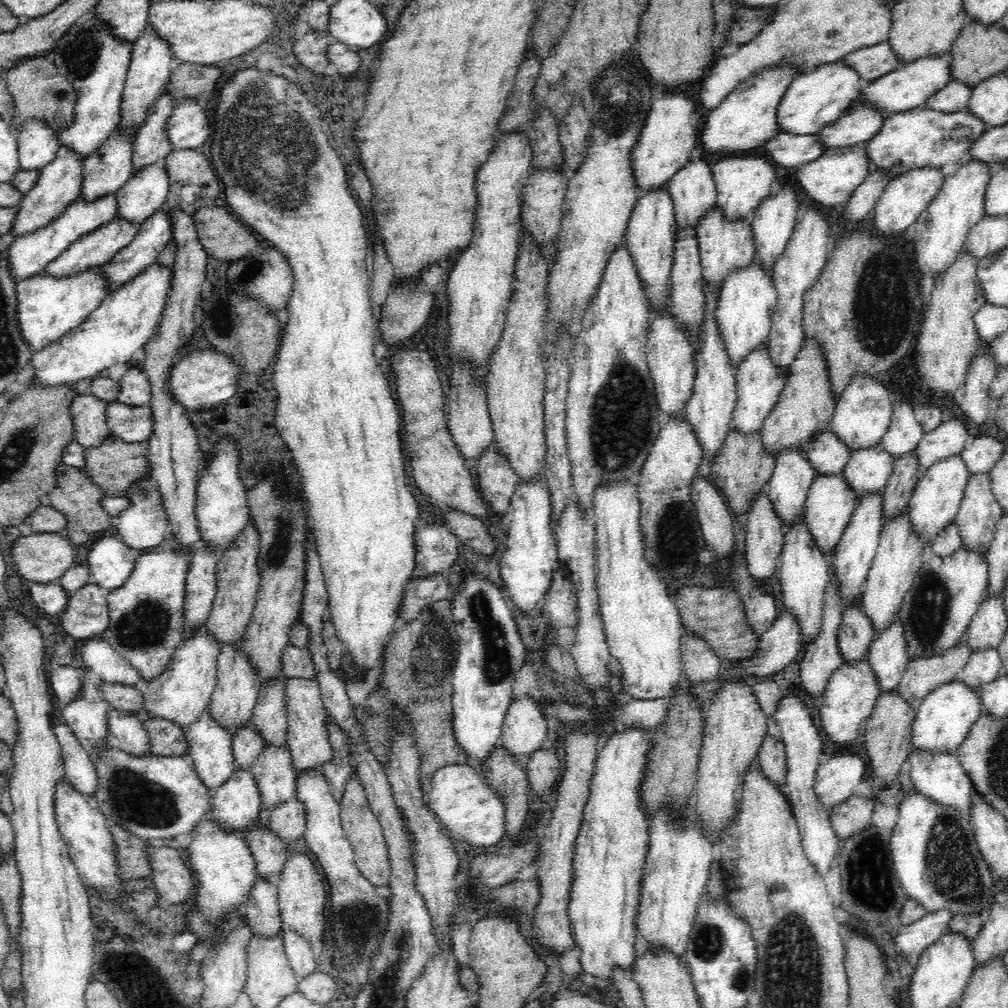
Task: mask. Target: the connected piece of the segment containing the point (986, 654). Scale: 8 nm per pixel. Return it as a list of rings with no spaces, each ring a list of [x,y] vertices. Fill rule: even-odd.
[[[994,645],[973,650],[963,666],[960,677],[967,684],[982,690],[986,681],[992,680],[1000,673],[1002,657],[1000,657],[1000,651],[998,650],[999,647],[994,647]]]

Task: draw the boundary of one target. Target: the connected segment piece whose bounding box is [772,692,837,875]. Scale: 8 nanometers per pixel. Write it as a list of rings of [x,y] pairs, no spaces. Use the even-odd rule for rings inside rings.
[[[794,692],[784,694],[776,705],[776,712],[772,714],[778,728],[782,731],[782,739],[785,744],[787,755],[787,773],[785,775],[786,786],[788,786],[788,796],[792,800],[794,816],[802,840],[802,846],[808,859],[818,867],[818,871],[825,875],[830,871],[834,860],[834,850],[836,850],[836,832],[833,828],[830,814],[824,801],[818,797],[814,784],[816,784],[816,775],[819,772],[824,756],[824,738],[818,732],[818,726],[814,724],[811,709],[808,708],[806,700],[800,698]]]

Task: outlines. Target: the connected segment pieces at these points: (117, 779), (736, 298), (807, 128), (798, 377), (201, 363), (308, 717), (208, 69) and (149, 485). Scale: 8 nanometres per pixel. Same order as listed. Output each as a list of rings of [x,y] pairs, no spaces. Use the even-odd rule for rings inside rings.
[[[115,745],[107,746],[100,753],[96,753],[99,761],[98,769],[98,792],[95,799],[111,824],[122,825],[129,832],[139,834],[140,837],[151,838],[174,838],[178,835],[190,833],[194,824],[200,817],[207,815],[212,810],[214,792],[204,784],[202,777],[196,773],[195,761],[187,756],[155,756],[149,755],[144,759],[138,759],[119,750]]]
[[[750,259],[744,266],[728,272],[718,300],[716,319],[720,323],[720,333],[727,342],[727,350],[732,365],[737,364],[750,354],[758,344],[768,342],[772,313],[777,305],[777,287],[773,270],[769,272],[760,259]]]
[[[844,58],[809,68],[796,76],[786,90],[778,106],[778,128],[798,134],[819,132],[859,101],[863,85],[858,69],[848,65]]]
[[[805,338],[797,352],[796,358],[789,364],[784,386],[781,388],[777,401],[772,405],[762,421],[760,428],[764,445],[770,453],[777,453],[782,447],[805,444],[820,431],[830,428],[836,404],[836,395],[830,381],[825,349],[821,348],[819,338]]]
[[[202,348],[184,356],[180,364],[176,364],[176,370],[172,368],[170,387],[174,397],[182,401],[190,412],[204,411],[208,408],[218,408],[218,402],[224,402],[234,396],[240,388],[240,380],[247,377],[249,375],[244,374],[244,365],[240,365],[238,359],[231,354],[214,348]]]
[[[288,678],[287,707],[288,729],[286,743],[290,746],[295,768],[300,772],[319,770],[334,759],[335,753],[328,738],[329,715],[323,706],[319,682],[314,679]]]
[[[182,63],[170,76],[165,88],[172,91],[176,100],[217,90],[216,82],[222,78],[224,68],[218,63]]]
[[[152,478],[142,480],[142,482],[136,482],[129,492],[131,494],[128,499],[132,506],[121,512],[115,519],[112,532],[115,533],[118,540],[133,550],[145,552],[148,549],[156,548],[165,539],[170,538],[169,522],[161,499],[159,484]]]

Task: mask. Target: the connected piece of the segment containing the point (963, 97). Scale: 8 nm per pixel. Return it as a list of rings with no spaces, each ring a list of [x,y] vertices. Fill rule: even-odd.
[[[952,79],[933,93],[924,105],[944,112],[956,112],[958,109],[966,107],[970,102],[972,90],[972,85],[966,81]]]

